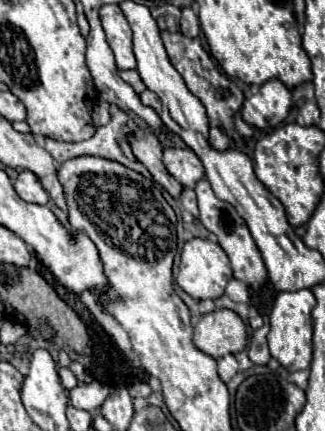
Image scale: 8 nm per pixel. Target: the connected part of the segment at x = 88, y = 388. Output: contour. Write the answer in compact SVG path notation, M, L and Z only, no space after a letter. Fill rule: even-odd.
M90 382L90 384L82 384L72 388L70 394L70 402L74 408L86 410L86 412L94 412L102 406L102 402L106 400L110 388L102 382Z

